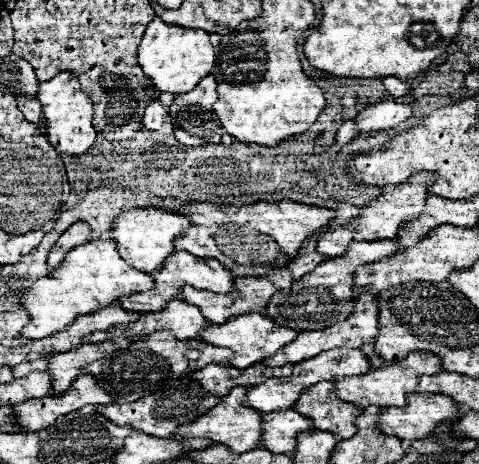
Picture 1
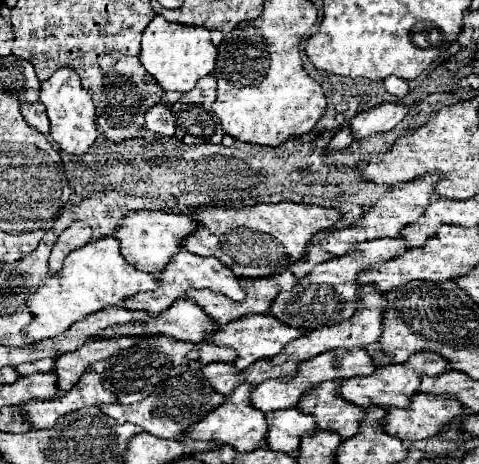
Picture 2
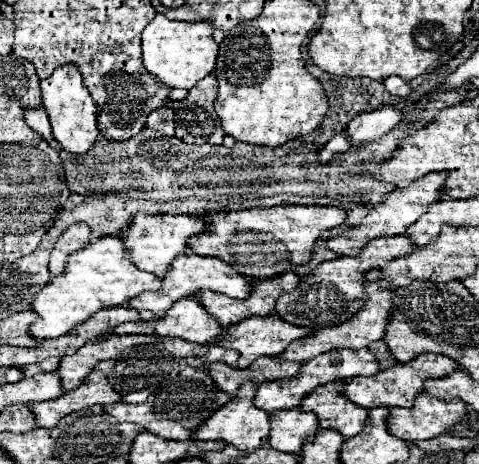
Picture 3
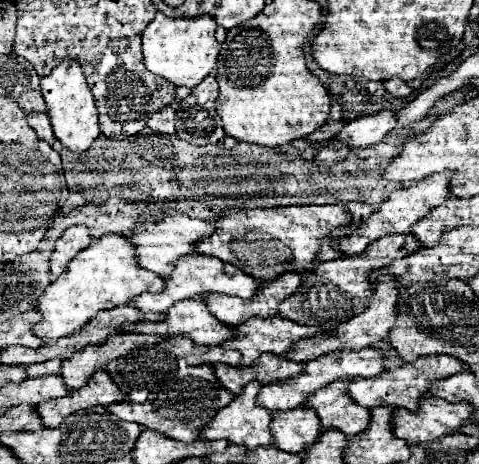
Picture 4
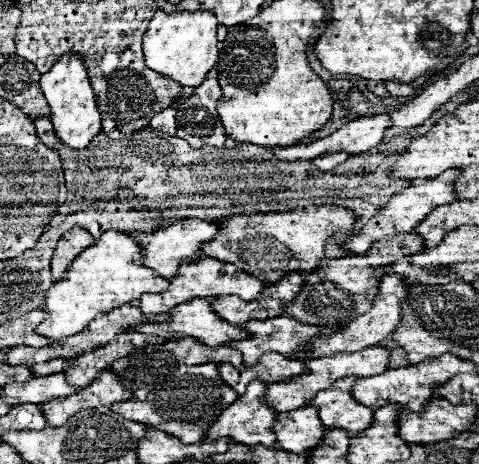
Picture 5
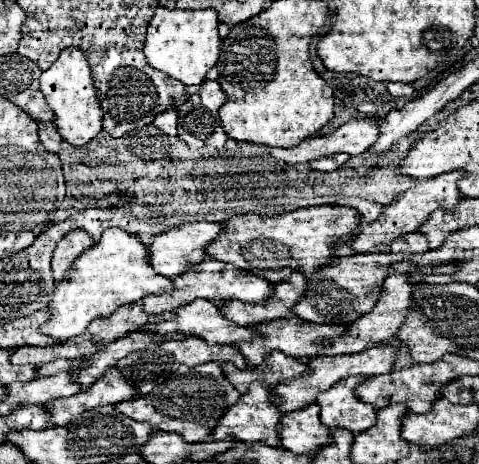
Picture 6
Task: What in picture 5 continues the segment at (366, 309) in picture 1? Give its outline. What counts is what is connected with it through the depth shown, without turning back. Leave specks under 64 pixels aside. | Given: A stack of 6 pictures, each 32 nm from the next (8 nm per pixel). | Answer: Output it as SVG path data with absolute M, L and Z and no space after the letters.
M396 274L384 276L370 312L366 312L364 316L356 316L356 320L344 324L342 330L336 332L336 336L330 336L328 340L320 340L320 344L312 344L310 352L306 352L304 356L296 356L296 358L318 358L318 356L330 356L330 354L338 354L338 352L360 352L364 348L376 346L382 340L390 338L402 320L402 308L406 304L408 290L410 290L410 286L404 282L404 278L400 278Z

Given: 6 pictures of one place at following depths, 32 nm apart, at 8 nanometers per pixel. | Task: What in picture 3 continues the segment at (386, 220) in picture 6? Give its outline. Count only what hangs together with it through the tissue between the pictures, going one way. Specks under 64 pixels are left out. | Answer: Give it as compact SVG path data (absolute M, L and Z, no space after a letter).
M436 172L436 174L428 174L416 182L410 182L404 188L396 188L394 192L390 192L378 206L374 206L370 210L370 214L362 220L360 226L336 236L336 238L328 238L326 246L330 250L334 250L338 256L342 254L350 254L356 256L360 254L360 248L364 248L370 240L376 240L380 236L396 236L396 234L404 234L408 230L408 226L412 226L418 216L422 216L424 212L428 212L428 208L436 202L440 202L446 194L444 194L444 184L446 184L448 172Z

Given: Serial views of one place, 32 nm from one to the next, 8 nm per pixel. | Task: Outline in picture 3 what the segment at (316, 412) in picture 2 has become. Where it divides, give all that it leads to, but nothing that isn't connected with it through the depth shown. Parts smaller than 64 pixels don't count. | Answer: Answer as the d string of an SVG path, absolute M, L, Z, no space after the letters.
M334 380L328 386L320 386L316 392L302 400L300 408L316 412L322 428L338 430L340 434L350 438L364 430L368 410L350 402L344 394L344 386L346 384L340 380Z

